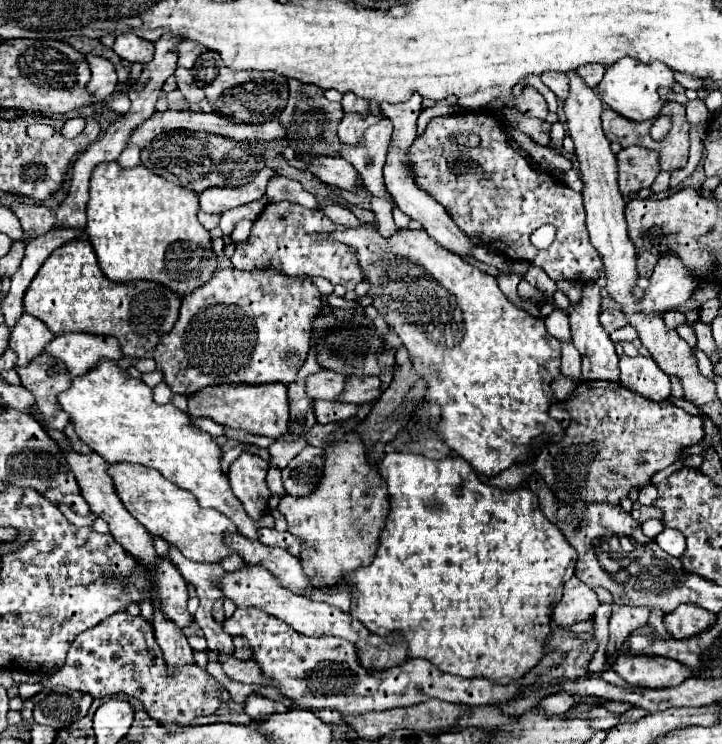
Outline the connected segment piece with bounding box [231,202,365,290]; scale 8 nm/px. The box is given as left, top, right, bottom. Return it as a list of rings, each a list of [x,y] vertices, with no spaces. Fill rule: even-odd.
[[[271,202],[253,222],[249,238],[235,244],[231,262],[239,270],[251,270],[253,266],[269,264],[287,276],[323,276],[331,284],[347,282],[347,290],[353,290],[365,278],[357,260],[357,252],[329,236],[317,236],[329,234],[331,230],[333,222],[321,210],[307,210],[291,202]]]

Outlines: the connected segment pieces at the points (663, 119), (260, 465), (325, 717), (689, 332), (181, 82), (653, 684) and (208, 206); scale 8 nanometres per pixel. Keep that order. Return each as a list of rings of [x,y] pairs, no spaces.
[[[659,116],[657,120],[653,122],[650,133],[652,138],[655,138],[657,142],[663,140],[663,136],[667,136],[671,130],[671,116]]]
[[[243,452],[229,468],[229,482],[233,494],[241,500],[245,512],[253,522],[259,522],[263,518],[263,514],[267,512],[267,502],[271,498],[265,482],[267,470],[269,464],[249,452]]]
[[[311,710],[311,712],[313,712],[317,718],[321,718],[323,722],[327,722],[327,724],[343,724],[343,722],[341,722],[341,714],[337,714],[335,710]]]
[[[681,324],[681,326],[677,326],[675,328],[677,330],[677,334],[691,346],[691,348],[695,348],[695,344],[697,344],[697,338],[695,338],[695,332],[693,332],[693,328],[691,328],[691,324]]]
[[[177,68],[177,70],[175,70],[175,78],[177,78],[177,86],[179,86],[181,94],[187,98],[187,102],[199,104],[199,102],[205,98],[205,94],[201,94],[201,90],[195,86],[193,76],[191,76],[189,70]]]
[[[621,656],[613,670],[629,684],[645,688],[669,688],[695,676],[685,664],[663,656]]]
[[[263,168],[261,174],[257,174],[255,180],[249,182],[249,184],[245,184],[245,186],[239,186],[239,188],[217,188],[217,186],[213,186],[209,190],[203,190],[199,194],[201,210],[211,212],[211,214],[223,214],[229,208],[253,202],[253,200],[265,196],[267,180],[273,174],[275,172],[271,168]]]

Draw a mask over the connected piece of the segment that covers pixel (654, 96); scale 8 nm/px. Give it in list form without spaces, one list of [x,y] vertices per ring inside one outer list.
[[[621,58],[617,64],[607,66],[607,72],[605,72],[601,84],[597,86],[597,92],[599,92],[601,100],[611,110],[621,114],[623,118],[629,118],[629,120],[635,120],[635,122],[645,122],[645,120],[653,120],[653,118],[659,116],[659,112],[665,104],[659,98],[659,88],[671,86],[673,82],[675,82],[673,70],[669,70],[669,66],[665,66],[661,62],[643,64],[635,58]]]

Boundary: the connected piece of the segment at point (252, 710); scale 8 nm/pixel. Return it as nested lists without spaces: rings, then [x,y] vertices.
[[[249,694],[247,700],[245,700],[245,712],[253,720],[257,720],[257,718],[263,718],[267,714],[273,714],[275,712],[275,702],[269,700],[269,698],[257,696],[257,694]]]

